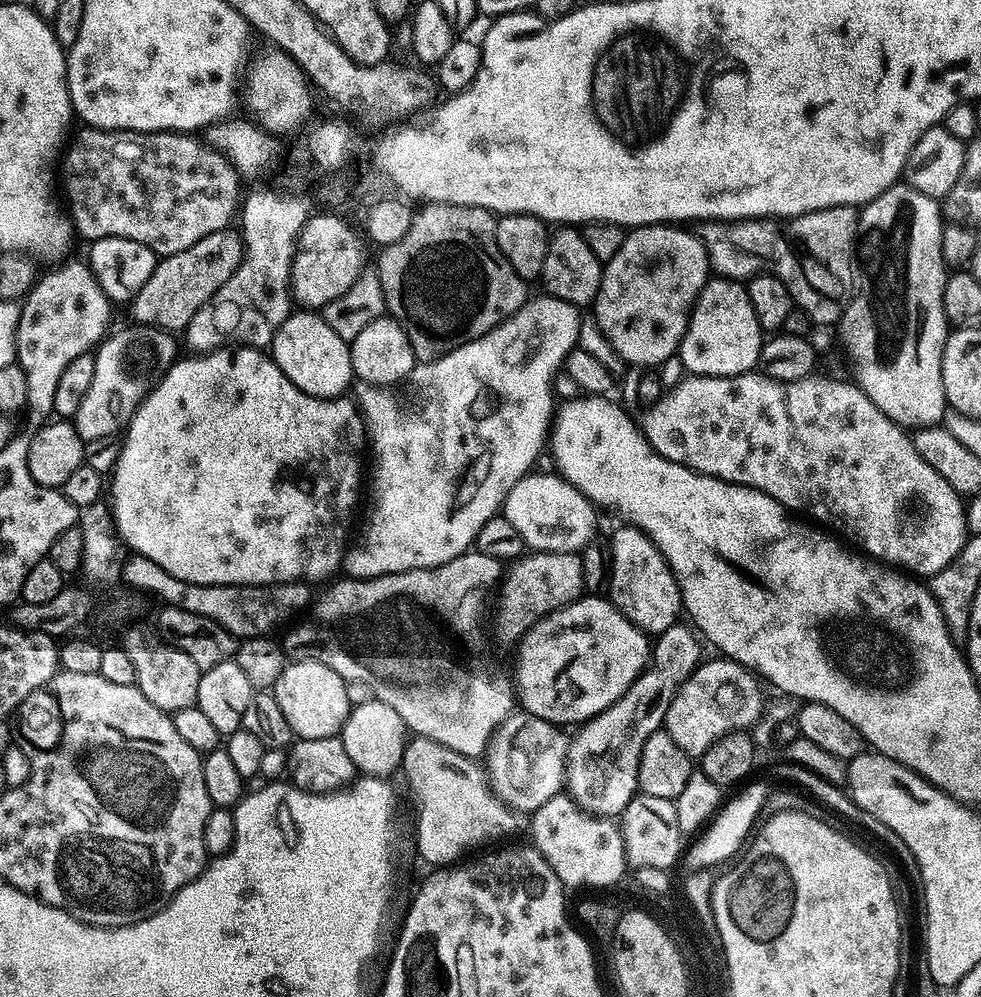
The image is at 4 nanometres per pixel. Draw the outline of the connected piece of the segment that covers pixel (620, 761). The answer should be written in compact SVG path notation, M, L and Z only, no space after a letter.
M674 623L665 632L659 633L657 640L660 641L657 644L655 641L650 652L650 667L641 672L609 708L579 725L576 741L567 745L564 758L567 795L580 811L593 818L619 817L637 795L636 779L642 746L650 734L661 731L664 715L676 697L676 691L701 663L701 641L697 633L685 624Z

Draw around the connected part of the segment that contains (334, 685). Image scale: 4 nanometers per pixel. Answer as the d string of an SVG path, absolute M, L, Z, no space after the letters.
M317 660L285 663L284 673L278 678L274 689L278 706L282 706L282 714L286 714L286 722L301 740L334 736L343 729L350 711L348 692L349 685L345 680L330 670L330 666Z

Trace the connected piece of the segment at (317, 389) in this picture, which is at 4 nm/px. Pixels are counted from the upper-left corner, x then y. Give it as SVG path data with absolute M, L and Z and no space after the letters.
M312 310L293 311L282 322L282 326L274 334L270 345L270 355L276 364L298 386L307 396L323 396L325 398L340 398L345 395L348 383L353 383L354 373L352 371L352 350L349 341L338 338L330 326L326 326L323 315L317 314Z

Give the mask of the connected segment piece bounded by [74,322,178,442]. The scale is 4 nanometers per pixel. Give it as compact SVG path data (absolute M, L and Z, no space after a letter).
M132 322L129 328L120 328L111 336L112 333L95 349L94 382L90 382L90 390L86 390L86 398L82 398L82 406L78 406L74 417L78 434L85 442L102 438L104 435L117 435L178 359L176 340L172 337L175 335L154 324Z

